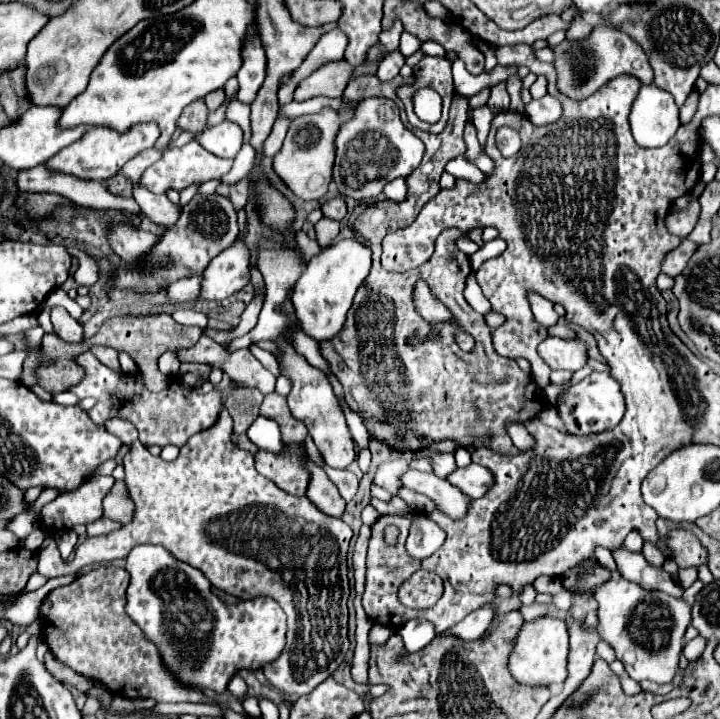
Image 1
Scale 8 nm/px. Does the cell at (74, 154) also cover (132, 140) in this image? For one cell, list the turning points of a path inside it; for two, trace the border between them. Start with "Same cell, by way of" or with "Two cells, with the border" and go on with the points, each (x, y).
Same cell, by way of (118, 151)

